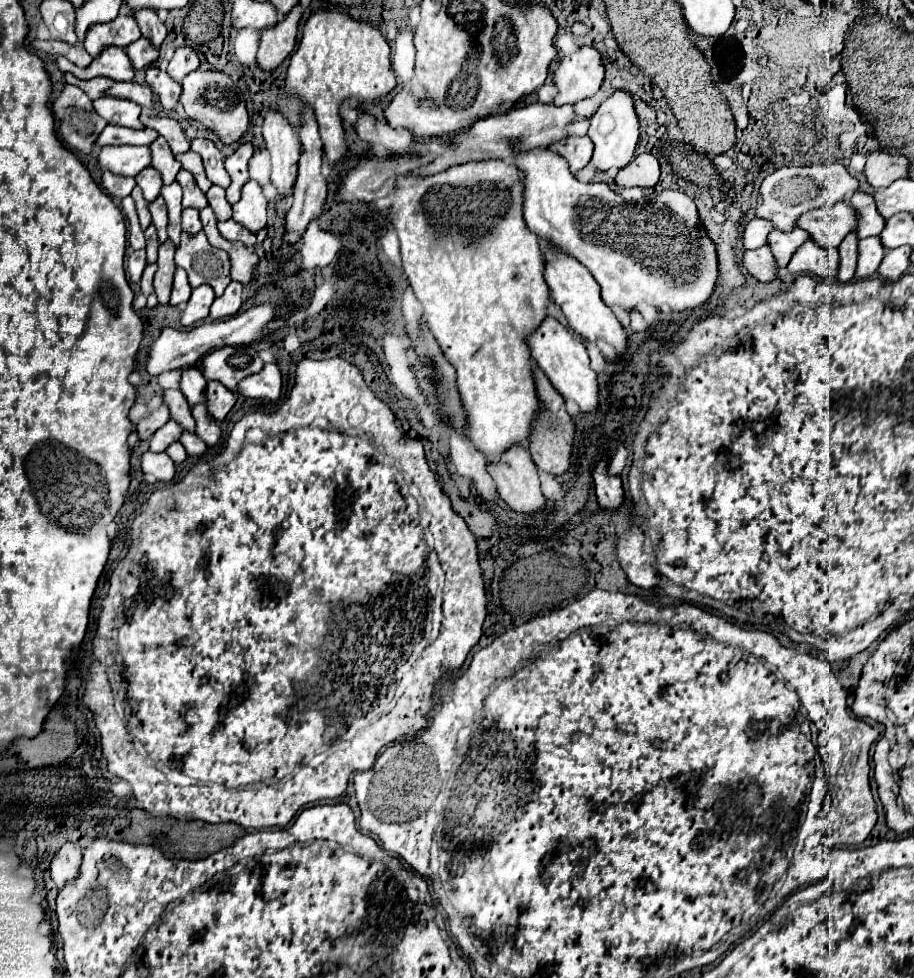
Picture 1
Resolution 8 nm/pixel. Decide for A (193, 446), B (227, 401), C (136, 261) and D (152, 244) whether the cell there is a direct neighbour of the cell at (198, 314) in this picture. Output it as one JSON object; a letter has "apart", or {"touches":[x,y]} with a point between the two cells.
{"A":"apart","B":"apart","C":"apart","D":"apart"}

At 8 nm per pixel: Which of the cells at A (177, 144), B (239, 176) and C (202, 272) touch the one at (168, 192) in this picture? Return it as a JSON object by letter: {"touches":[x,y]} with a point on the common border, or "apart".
{"A":"apart","B":"apart","C":{"touches":[180,238]}}

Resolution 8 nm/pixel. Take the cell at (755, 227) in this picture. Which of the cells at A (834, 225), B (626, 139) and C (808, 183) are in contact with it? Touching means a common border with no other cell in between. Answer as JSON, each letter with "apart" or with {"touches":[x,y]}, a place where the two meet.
{"A":"apart","B":"apart","C":{"touches":[767,218]}}

